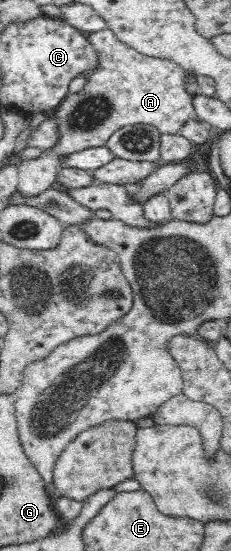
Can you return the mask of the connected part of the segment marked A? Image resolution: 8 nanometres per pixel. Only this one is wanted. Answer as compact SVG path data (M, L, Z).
M109 28L87 34L99 64L85 75L86 83L78 93L65 97L51 113L56 121L58 142L35 159L23 160L18 166L17 192L36 196L55 186L56 172L71 153L103 147L115 131L132 125L155 126L162 135L179 134L179 129L197 115L193 96L185 90L185 70L173 61L149 58L119 41Z

